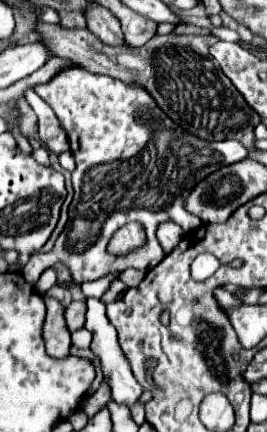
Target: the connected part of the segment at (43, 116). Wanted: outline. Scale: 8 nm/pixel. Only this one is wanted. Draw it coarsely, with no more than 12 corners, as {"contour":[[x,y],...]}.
{"contour":[[27,91],[27,103],[37,115],[39,139],[61,155],[69,149],[67,135],[53,109]]}

